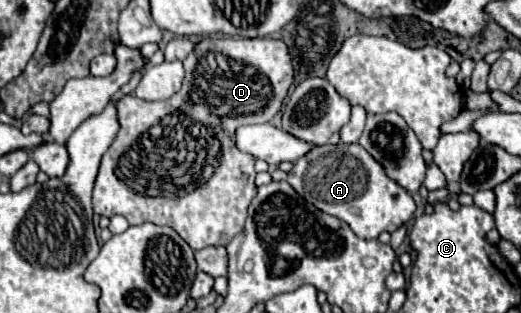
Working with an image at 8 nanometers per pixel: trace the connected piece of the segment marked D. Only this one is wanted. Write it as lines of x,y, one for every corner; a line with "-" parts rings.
204,37
184,59
186,77
182,89
164,101
142,101
126,95
118,101
120,131
102,157
94,185
94,213
124,215
130,225
152,221
172,227
192,249
228,245
246,221
246,209
256,195
254,157
234,147
234,127
268,123
282,105
292,83
292,67
286,45
280,39

